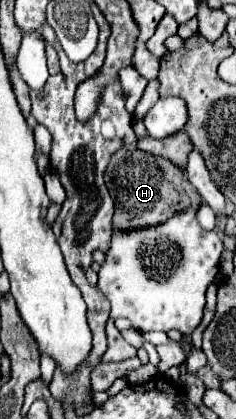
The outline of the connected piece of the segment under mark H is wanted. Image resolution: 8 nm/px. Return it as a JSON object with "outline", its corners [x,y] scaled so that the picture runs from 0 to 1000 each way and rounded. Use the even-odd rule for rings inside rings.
{"outline":[[[500,358],[483,368],[483,391],[458,396],[441,434],[483,473],[483,520],[475,544],[508,554],[602,549],[703,530],[720,516],[839,501],[856,492],[856,468],[788,425],[788,411],[737,387],[678,372],[636,372],[602,358]]]}

